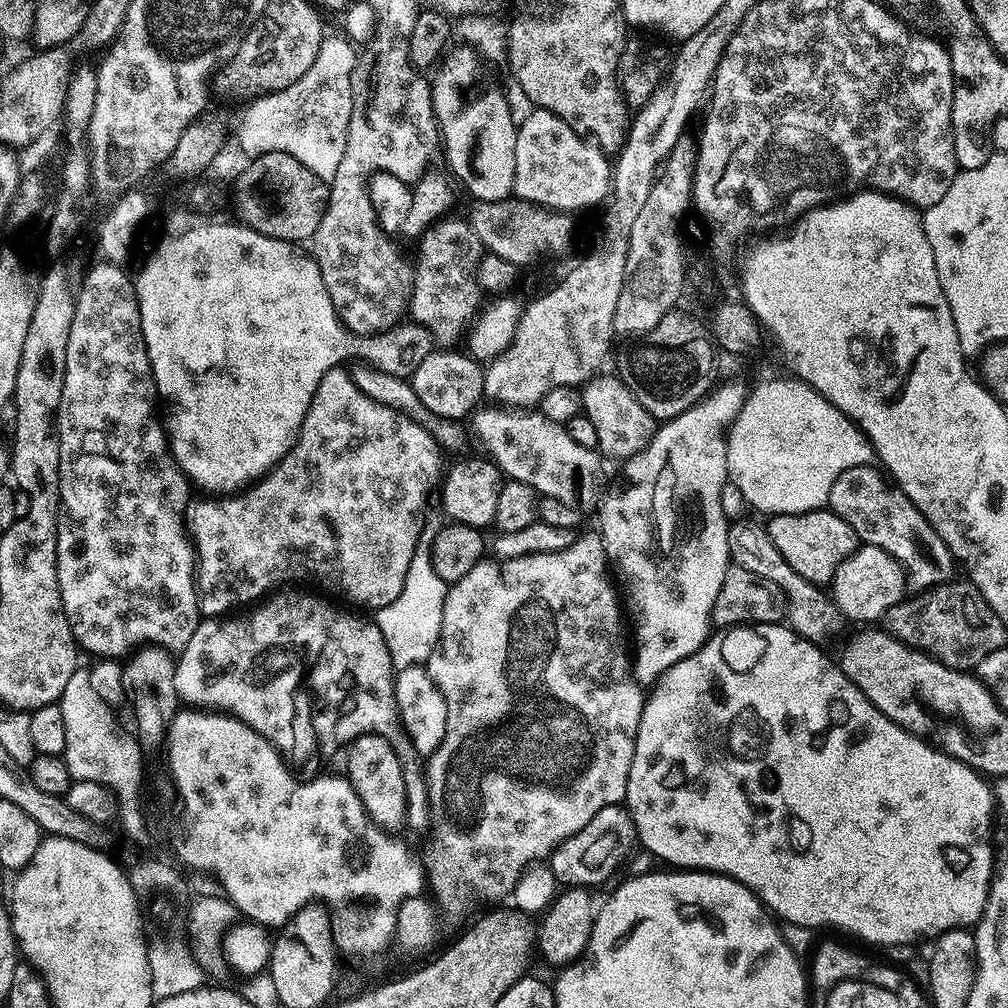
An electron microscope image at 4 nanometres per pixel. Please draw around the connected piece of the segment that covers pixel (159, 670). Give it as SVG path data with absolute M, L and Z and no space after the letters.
M149 644L137 647L128 658L122 664L122 686L127 707L132 707L132 712L136 715L136 730L141 736L139 739L156 740L159 736L161 739L178 711L178 697L174 686L177 657L167 648Z

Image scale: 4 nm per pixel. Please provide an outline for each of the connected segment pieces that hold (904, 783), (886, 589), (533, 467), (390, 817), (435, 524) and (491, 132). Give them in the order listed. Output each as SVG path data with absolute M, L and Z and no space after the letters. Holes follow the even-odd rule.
M780 622L721 627L709 635L708 641L697 652L690 654L682 662L675 664L660 676L652 690L654 692L651 691L644 702L642 718L636 735L636 745L634 746L634 758L630 762L630 774L624 795L624 804L627 807L629 818L632 819L632 826L636 829L636 840L639 847L641 844L646 851L653 852L660 860L665 860L668 863L665 865L675 866L680 870L719 872L722 876L729 876L738 882L742 882L760 899L773 917L779 918L784 924L797 924L813 930L837 928L838 931L845 932L848 936L857 936L858 939L865 940L865 944L868 946L876 946L876 916L880 916L880 920L884 920L884 916L896 916L896 928L904 928L904 920L936 920L936 916L952 916L952 920L964 920L964 916L968 916L968 925L976 925L982 918L988 891L992 888L992 869L994 867L993 785L975 768L933 748L927 740L916 736L913 732L907 732L905 728L899 728L890 718L886 718L886 714L882 714L872 705L866 698L866 694L862 694L862 690L858 690L858 686L854 686L854 682L850 682L850 678L846 678L846 674L842 674L839 663L833 657L831 660L820 647L819 643L799 636L790 627ZM820 856L836 856L836 877L833 880L827 880L826 877L820 876Z
M861 543L855 552L843 560L832 575L830 599L837 613L848 620L883 621L890 606L900 603L906 596L904 567L893 556L873 544Z
M480 406L471 413L470 421L472 420L472 428L470 424L470 432L480 439L480 444L485 448L487 459L491 460L493 464L497 464L500 468L501 473L507 479L517 480L518 482L526 482L526 486L530 486L537 494L541 497L549 496L550 498L558 498L558 502L566 502L566 506L574 506L581 510L587 510L587 508L595 509L598 501L602 495L602 484L600 488L600 460L602 456L596 448L587 448L586 446L578 446L578 442L574 442L574 438L570 438L567 427L559 424L558 422L550 422L550 418L546 418L538 410L525 410L523 408L517 408L515 406L490 406L494 408L484 408Z
M366 732L357 735L356 739L347 745L347 749L349 766L346 775L354 786L358 798L364 803L368 817L380 828L403 829L407 818L405 783L402 780L402 767L399 765L398 754L390 746L390 742L385 736Z
M425 519L424 528L420 531L420 541L414 550L414 558L410 558L410 570L406 570L406 586L402 586L402 594L398 594L398 598L394 598L390 606L382 606L374 612L374 623L382 632L393 669L396 670L427 665L430 654L440 641L442 610L449 585L434 568L432 544L441 527L441 521Z
M460 42L457 48L449 47L443 53L438 67L435 69L436 77L431 77L432 109L436 115L436 122L440 126L442 137L442 156L448 159L452 172L464 183L464 188L473 196L472 200L479 202L498 202L507 200L513 195L514 186L514 146L516 145L517 117L512 117L512 108L508 100L496 88L488 88L477 96L467 100L464 95L476 84L480 76L480 62L482 56L476 48L467 43Z

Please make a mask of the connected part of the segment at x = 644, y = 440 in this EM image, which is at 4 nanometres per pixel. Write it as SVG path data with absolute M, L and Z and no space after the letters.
M593 376L583 385L580 402L583 415L588 416L590 422L594 422L594 430L598 430L599 451L605 457L617 456L620 462L624 462L628 457L641 452L652 441L658 421L632 397L632 391L624 385L623 380L612 376Z

